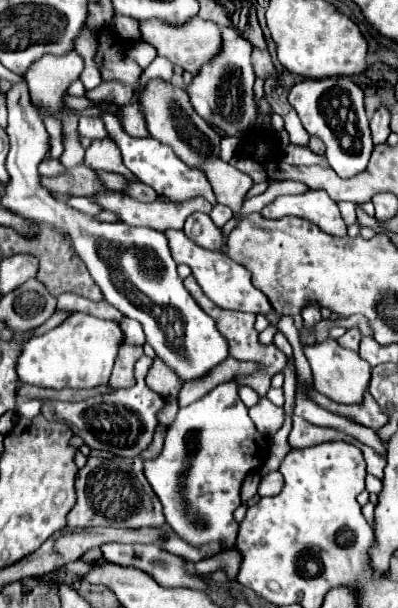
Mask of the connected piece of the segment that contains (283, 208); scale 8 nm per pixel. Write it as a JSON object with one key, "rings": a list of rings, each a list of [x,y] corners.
{"rings":[[[308,191],[304,195],[282,195],[262,209],[262,217],[266,219],[282,219],[288,215],[316,223],[328,235],[346,237],[346,223],[342,221],[338,205],[330,201],[330,197],[326,197],[326,193],[322,191]]]}

